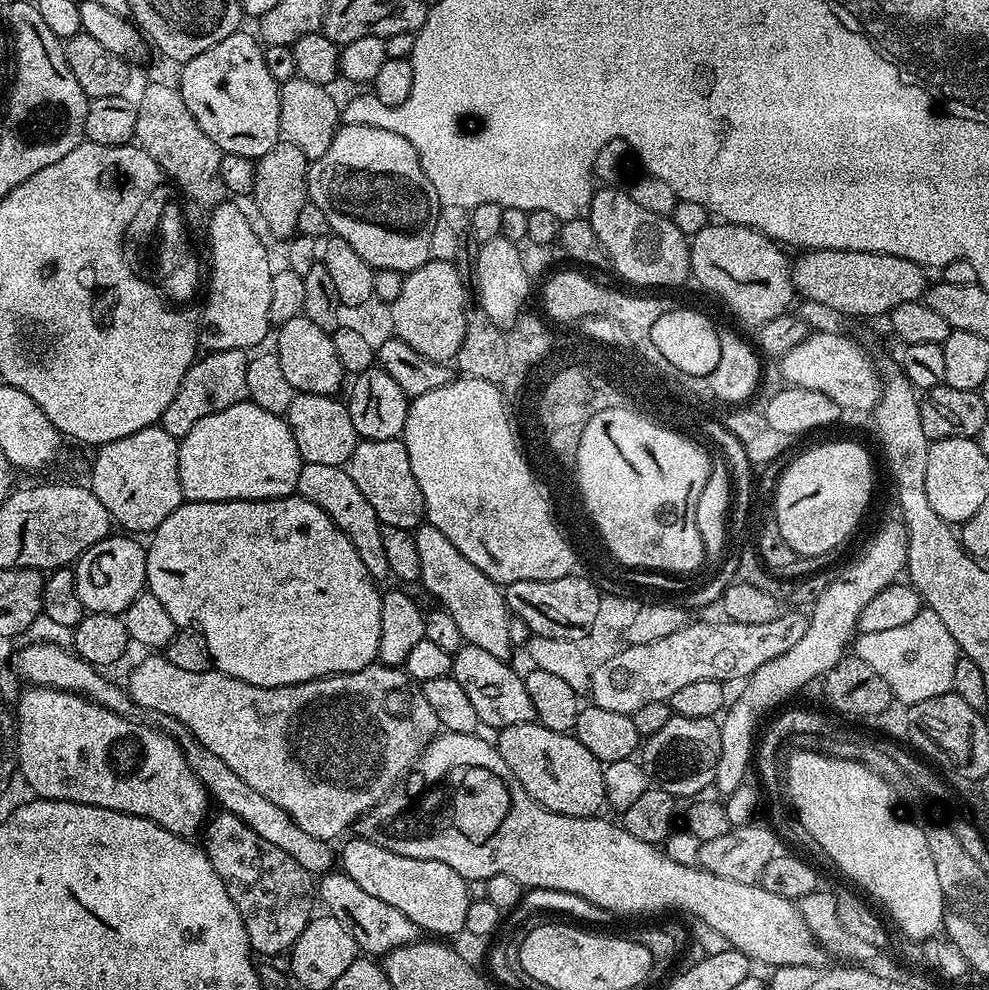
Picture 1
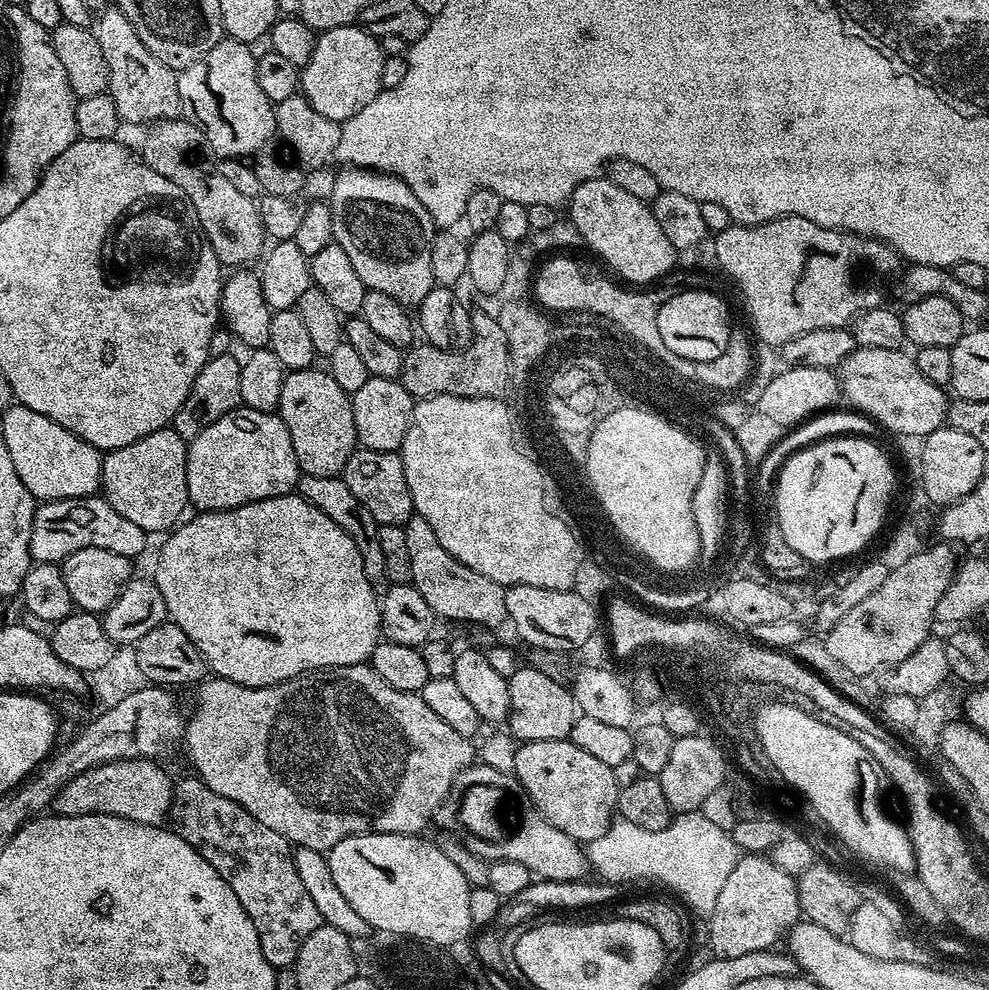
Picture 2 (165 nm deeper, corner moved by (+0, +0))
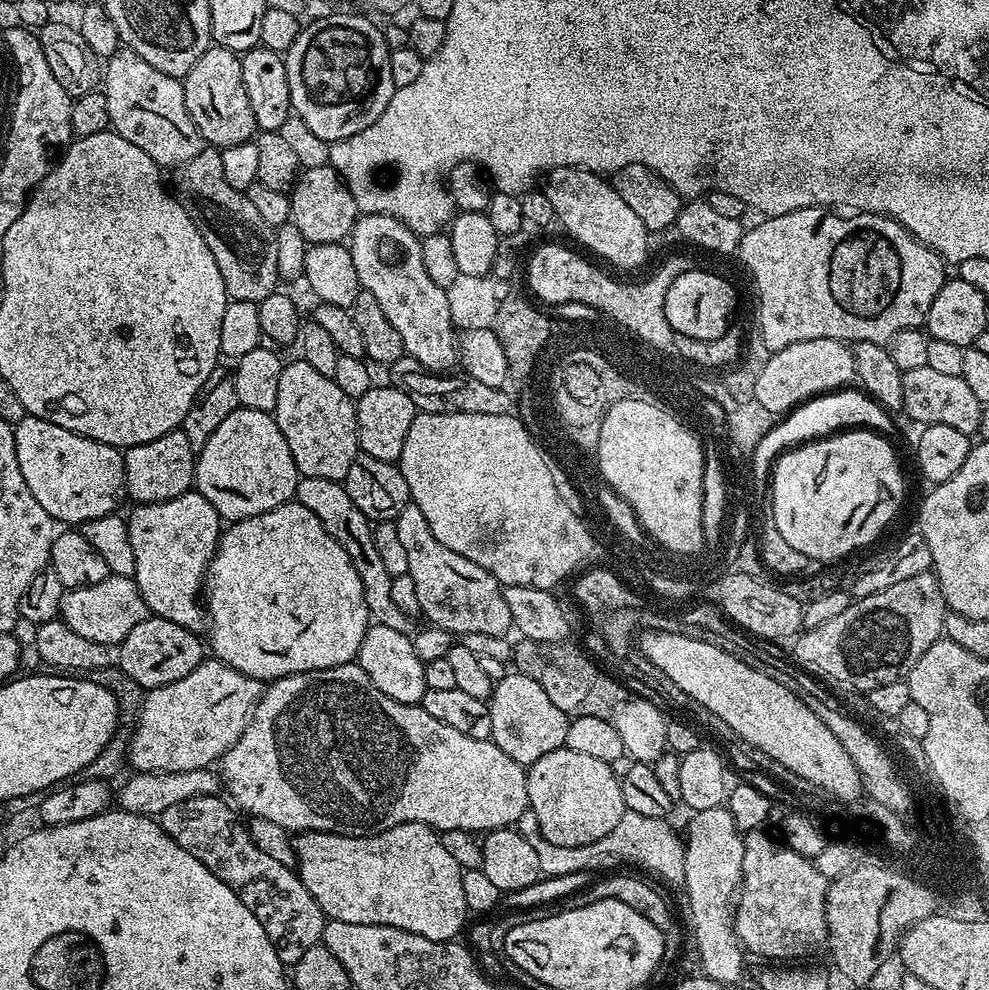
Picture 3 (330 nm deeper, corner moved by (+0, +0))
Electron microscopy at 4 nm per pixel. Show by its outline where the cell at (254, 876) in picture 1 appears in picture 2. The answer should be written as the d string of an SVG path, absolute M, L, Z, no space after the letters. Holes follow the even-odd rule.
M195 774L173 783L167 819L172 831L190 842L190 846L218 870L230 890L234 890L238 902L242 902L242 910L250 914L250 922L254 922L258 930L263 957L277 970L291 967L302 942L320 928L322 921L318 906L314 906L306 886L302 886L302 878L298 878L290 841L282 838L278 830L270 830L270 826L258 822L258 818L238 806L238 802L210 790Z

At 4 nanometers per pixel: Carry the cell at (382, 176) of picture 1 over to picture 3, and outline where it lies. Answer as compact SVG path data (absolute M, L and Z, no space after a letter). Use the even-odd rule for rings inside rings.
M364 214L352 228L350 247L361 289L378 298L382 314L390 318L394 330L402 337L405 353L419 367L444 374L458 360L458 329L451 320L445 289L430 282L430 274L426 274L420 241L421 237L413 234L403 220Z

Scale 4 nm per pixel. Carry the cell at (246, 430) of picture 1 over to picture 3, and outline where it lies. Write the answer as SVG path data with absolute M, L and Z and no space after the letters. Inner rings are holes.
M238 407L198 450L194 488L214 506L221 521L235 522L289 503L296 495L297 479L294 454L278 430L275 415Z

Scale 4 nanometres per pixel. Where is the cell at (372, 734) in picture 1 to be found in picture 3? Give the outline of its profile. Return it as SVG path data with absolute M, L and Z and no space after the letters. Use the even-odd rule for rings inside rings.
M356 662L313 672L290 674L283 676L281 680L271 681L261 691L260 701L256 703L252 718L238 742L234 742L234 746L220 757L218 775L226 792L228 788L227 795L234 801L237 809L245 808L249 817L257 816L275 822L290 834L333 832L339 836L373 836L399 824L424 824L440 834L452 831L487 834L496 828L513 827L520 817L529 811L528 773L525 765L514 762L510 754L502 754L502 750L491 740L469 738L459 730L454 730L454 726L438 722L438 718L426 714L426 710L419 704L403 704L394 702L394 698L386 698L386 694L382 694L382 690L378 690L378 686L374 686L374 682L366 678L366 670L362 670Z

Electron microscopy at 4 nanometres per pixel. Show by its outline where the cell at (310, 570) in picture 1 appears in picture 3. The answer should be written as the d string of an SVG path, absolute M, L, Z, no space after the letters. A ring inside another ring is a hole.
M295 502L283 504L274 510L266 510L262 514L251 516L245 520L237 520L229 523L223 529L220 544L212 556L212 561L208 563L208 574L204 578L202 600L206 605L206 633L208 632L209 636L207 639L210 641L211 655L226 666L261 682L281 680L283 676L299 672L313 672L353 663L360 655L362 638L370 623L370 617L366 610L366 598L362 594L362 578L358 578L358 570L354 570L346 550L342 550L342 546L338 546L338 542L334 542L334 538L330 538L330 534L326 534L326 526L322 526L322 522L318 522L317 516L311 510L306 510L306 506Z

